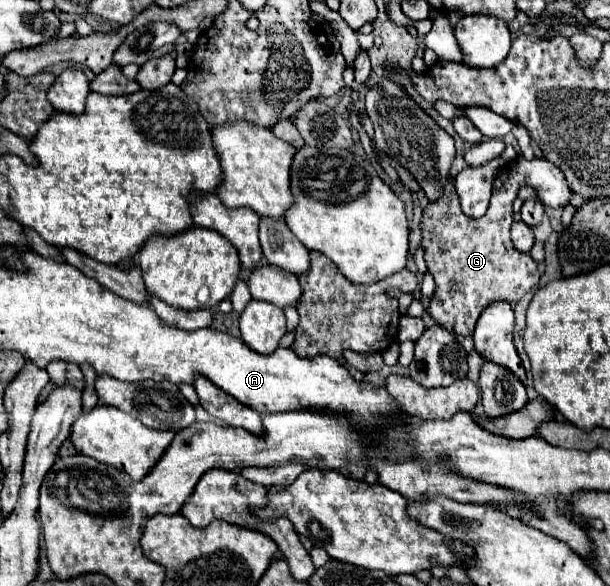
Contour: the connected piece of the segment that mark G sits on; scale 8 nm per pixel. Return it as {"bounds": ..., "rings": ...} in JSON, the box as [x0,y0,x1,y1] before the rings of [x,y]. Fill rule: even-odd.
{"bounds":[421,156,571,336],"rings":[[[523,156],[515,158],[501,170],[495,180],[491,204],[483,218],[463,216],[459,198],[453,182],[447,182],[443,194],[429,202],[423,210],[421,218],[421,248],[425,252],[425,262],[429,272],[435,278],[435,294],[429,302],[431,318],[445,330],[461,336],[471,336],[477,324],[479,314],[491,302],[511,302],[521,300],[531,288],[539,282],[537,264],[529,254],[521,254],[513,248],[509,238],[509,226],[513,222],[513,200],[517,198],[517,190],[523,184],[535,184],[539,188],[539,198],[545,206],[563,208],[571,198],[571,190],[563,172],[549,164],[545,158],[525,160]]]}

